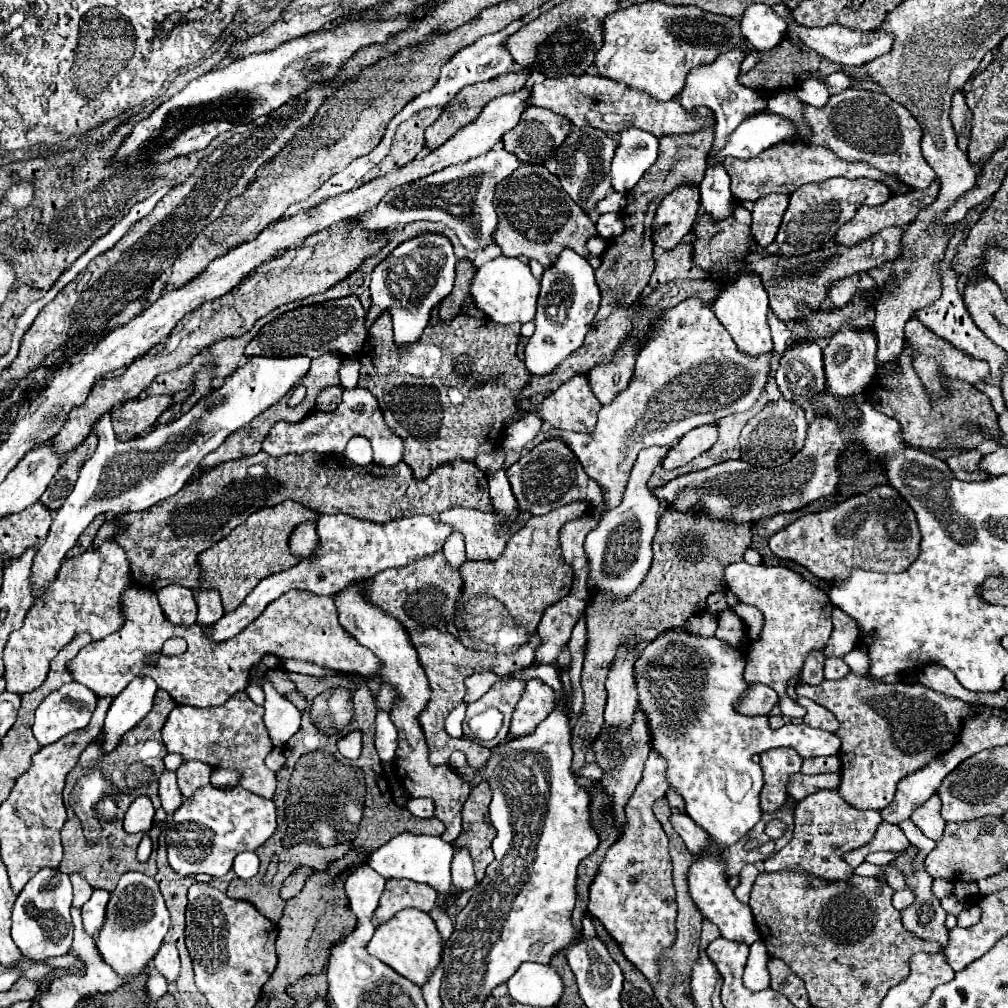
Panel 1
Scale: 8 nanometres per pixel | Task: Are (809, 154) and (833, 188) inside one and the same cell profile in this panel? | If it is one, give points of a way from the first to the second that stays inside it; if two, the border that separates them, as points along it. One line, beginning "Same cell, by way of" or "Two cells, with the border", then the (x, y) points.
Two cells, with the border (790, 196), (801, 186), (821, 183), (836, 177), (847, 177), (848, 179), (868, 178), (881, 181), (890, 188), (893, 194)

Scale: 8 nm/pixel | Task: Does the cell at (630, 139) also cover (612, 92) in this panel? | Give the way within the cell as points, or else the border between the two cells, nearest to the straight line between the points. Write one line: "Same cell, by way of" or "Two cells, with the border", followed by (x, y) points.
Two cells, with the border (616, 135), (624, 132), (626, 129), (635, 127), (642, 131), (649, 131), (659, 138)

